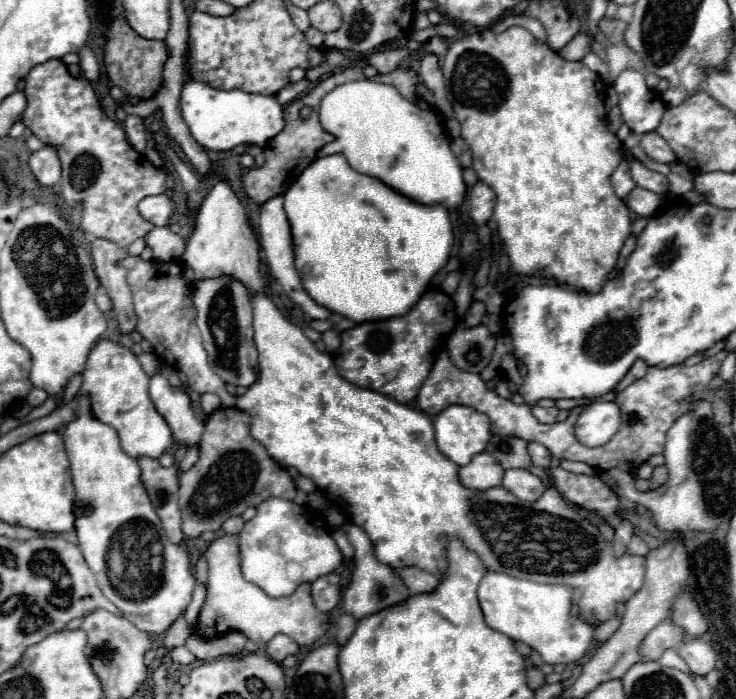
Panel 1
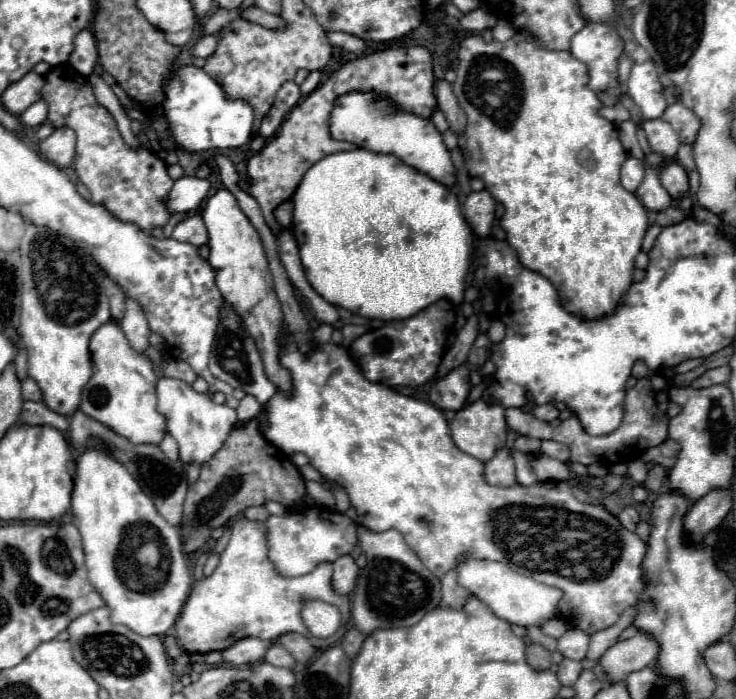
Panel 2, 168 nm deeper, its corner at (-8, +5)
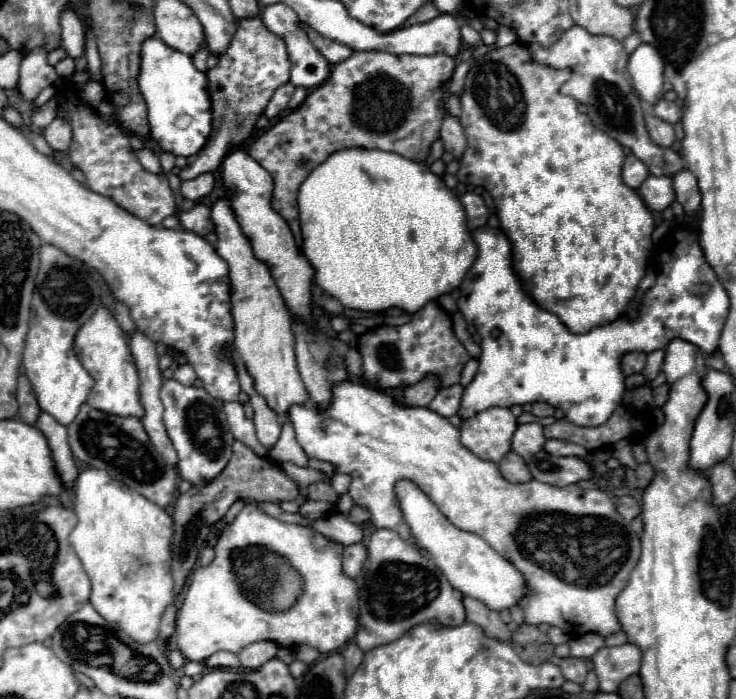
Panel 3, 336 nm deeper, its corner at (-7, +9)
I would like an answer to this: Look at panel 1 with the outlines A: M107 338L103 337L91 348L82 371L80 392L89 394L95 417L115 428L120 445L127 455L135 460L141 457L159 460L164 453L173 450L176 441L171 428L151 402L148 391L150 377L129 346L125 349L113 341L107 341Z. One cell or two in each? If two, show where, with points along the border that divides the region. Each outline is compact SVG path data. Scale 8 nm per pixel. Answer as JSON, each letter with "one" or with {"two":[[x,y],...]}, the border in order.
{"A":"one"}

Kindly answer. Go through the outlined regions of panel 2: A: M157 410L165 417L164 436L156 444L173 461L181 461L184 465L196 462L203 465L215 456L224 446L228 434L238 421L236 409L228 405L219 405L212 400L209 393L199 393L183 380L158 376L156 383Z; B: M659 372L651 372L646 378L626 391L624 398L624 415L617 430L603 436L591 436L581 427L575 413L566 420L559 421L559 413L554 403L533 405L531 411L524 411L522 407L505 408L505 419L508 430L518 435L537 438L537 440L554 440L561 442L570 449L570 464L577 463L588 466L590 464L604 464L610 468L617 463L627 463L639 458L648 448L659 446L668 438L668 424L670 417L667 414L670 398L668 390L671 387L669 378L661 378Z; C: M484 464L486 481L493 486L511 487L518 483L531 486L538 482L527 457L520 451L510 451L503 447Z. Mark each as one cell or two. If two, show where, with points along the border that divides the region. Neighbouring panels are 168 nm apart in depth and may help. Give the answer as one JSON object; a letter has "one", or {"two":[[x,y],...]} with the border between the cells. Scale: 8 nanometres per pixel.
{"A":{"two":[[165,431],[175,440],[180,460]]},"B":{"two":[[531,411],[538,419],[543,421],[554,422],[558,420]]},"C":{"two":[[512,451],[515,477],[518,482]]}}

